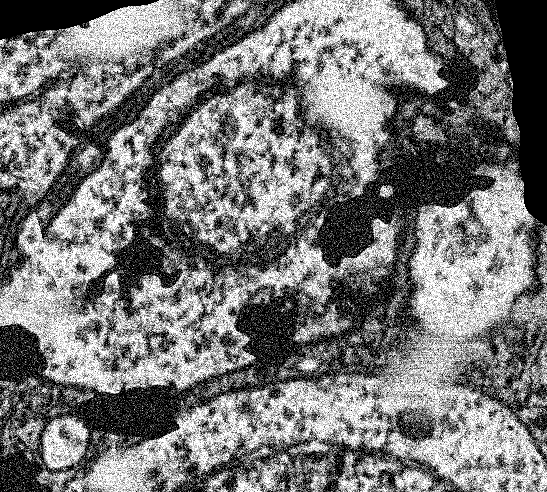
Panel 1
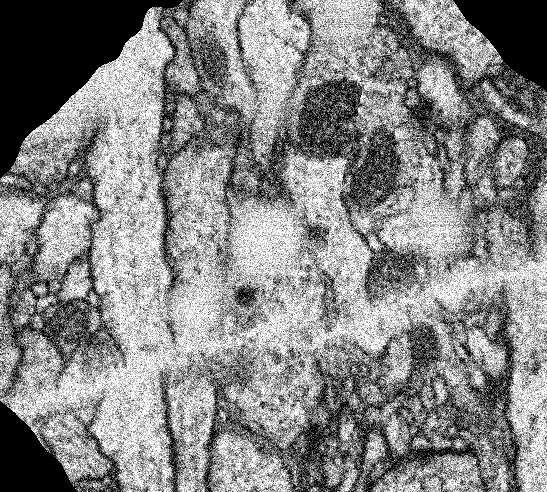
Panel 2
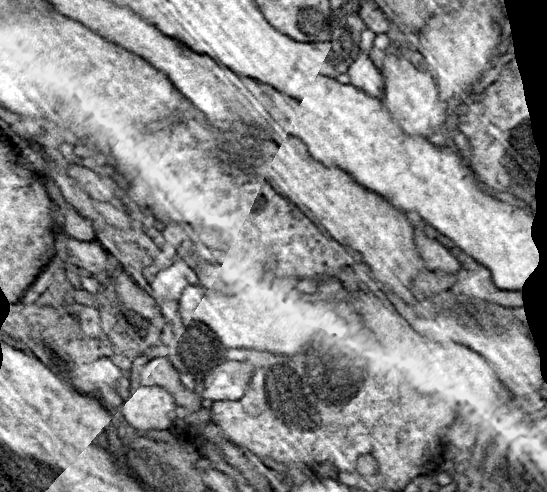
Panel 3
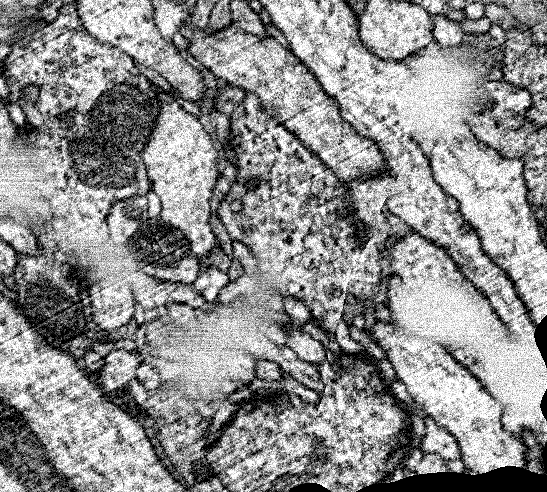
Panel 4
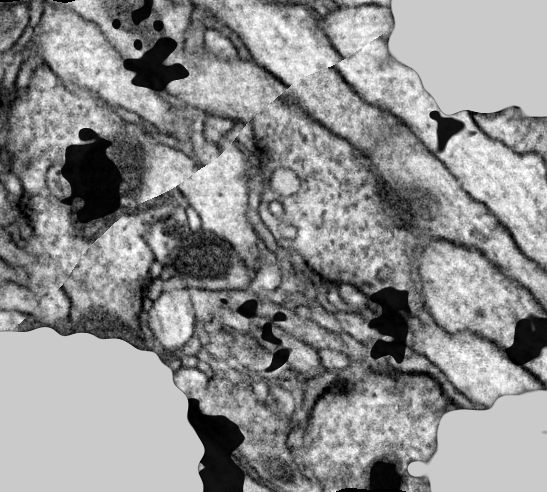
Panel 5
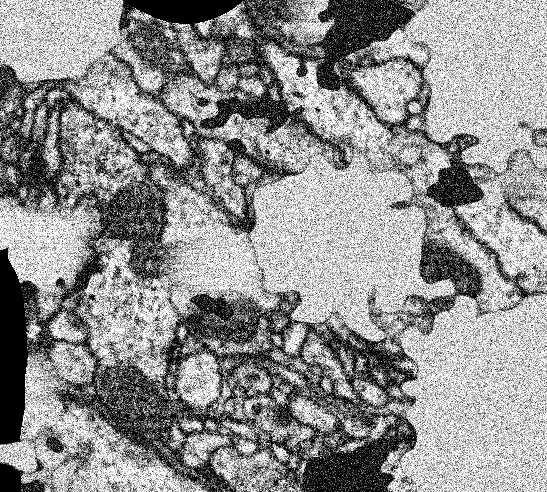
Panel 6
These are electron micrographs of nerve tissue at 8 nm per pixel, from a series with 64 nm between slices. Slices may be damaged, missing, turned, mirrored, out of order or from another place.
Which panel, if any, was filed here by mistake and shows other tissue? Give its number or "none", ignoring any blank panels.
1

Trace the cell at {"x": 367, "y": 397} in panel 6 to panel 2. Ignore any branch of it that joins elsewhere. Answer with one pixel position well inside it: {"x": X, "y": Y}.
{"x": 334, "y": 471}

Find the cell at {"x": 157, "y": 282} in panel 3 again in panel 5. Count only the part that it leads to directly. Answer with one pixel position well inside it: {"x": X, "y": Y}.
{"x": 268, "y": 278}

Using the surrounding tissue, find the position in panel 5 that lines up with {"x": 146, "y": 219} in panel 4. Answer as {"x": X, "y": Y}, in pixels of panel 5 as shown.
{"x": 189, "y": 236}

